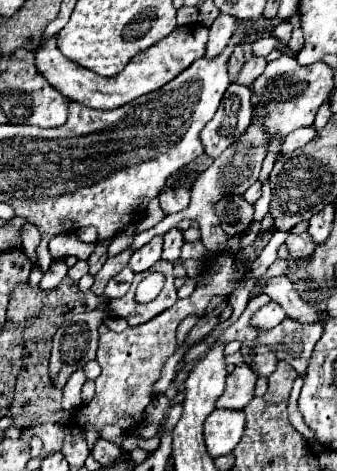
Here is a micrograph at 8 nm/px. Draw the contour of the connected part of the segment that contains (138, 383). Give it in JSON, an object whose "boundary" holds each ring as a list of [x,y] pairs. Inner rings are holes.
{"boundary":[[[217,256],[213,262],[219,262],[221,270],[205,286],[195,288],[195,292],[189,298],[177,300],[169,310],[163,310],[161,314],[157,314],[141,326],[129,326],[119,334],[107,332],[99,338],[99,350],[95,360],[101,366],[101,374],[95,380],[95,398],[71,416],[73,426],[97,426],[97,430],[101,430],[107,424],[117,424],[123,430],[129,430],[141,422],[143,410],[151,402],[151,386],[159,378],[163,362],[175,352],[175,330],[179,322],[189,314],[203,316],[213,296],[219,294],[227,298],[235,288],[235,284],[231,284],[235,260],[231,256]]]}

